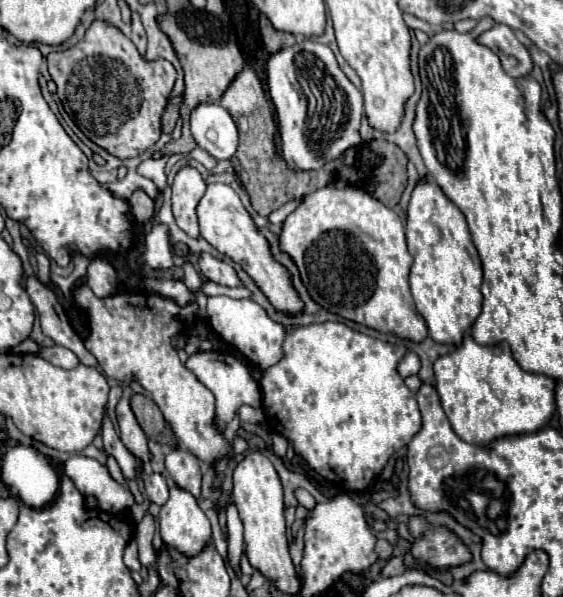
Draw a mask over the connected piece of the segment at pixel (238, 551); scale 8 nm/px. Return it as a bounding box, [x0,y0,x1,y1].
[226,502,242,572]

